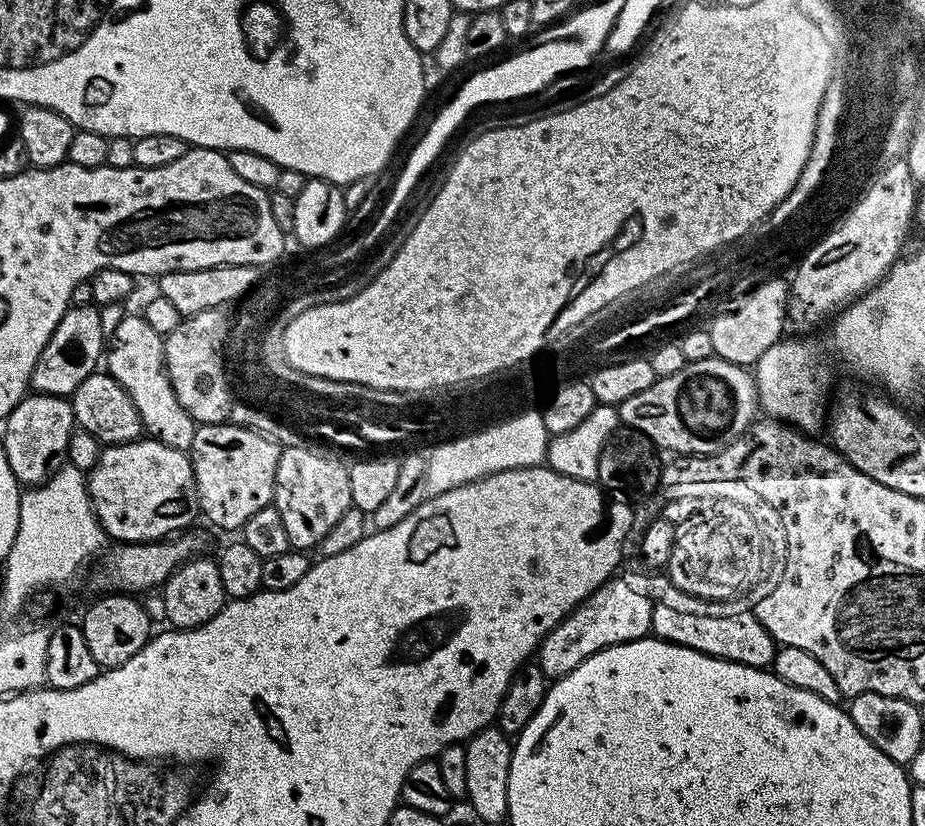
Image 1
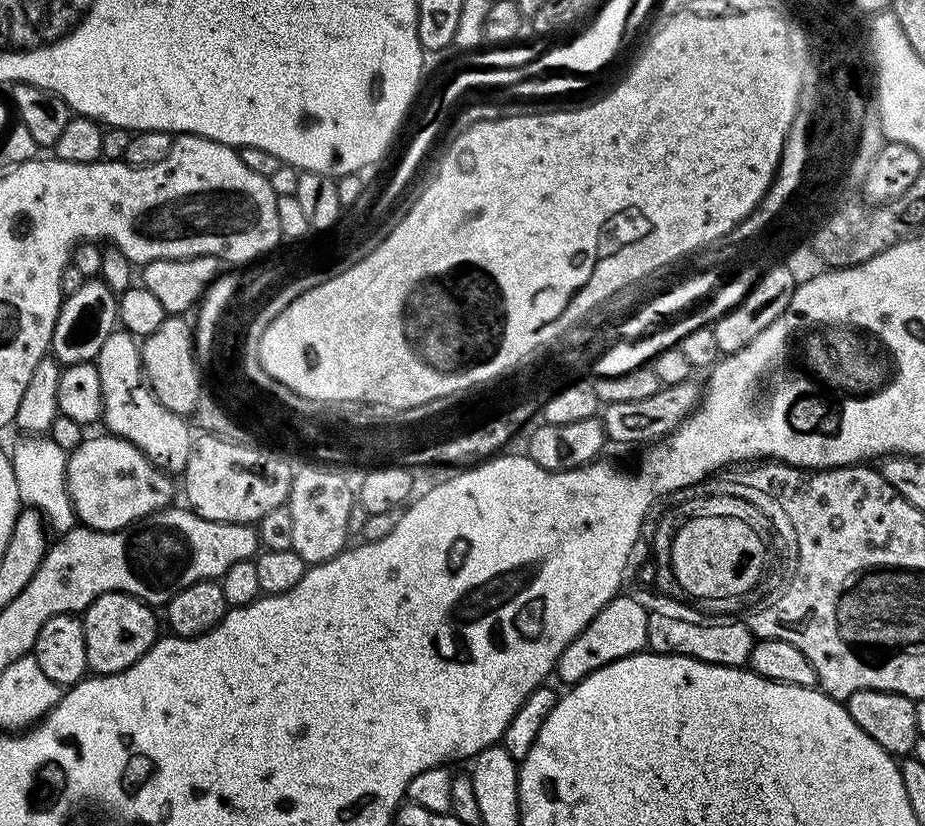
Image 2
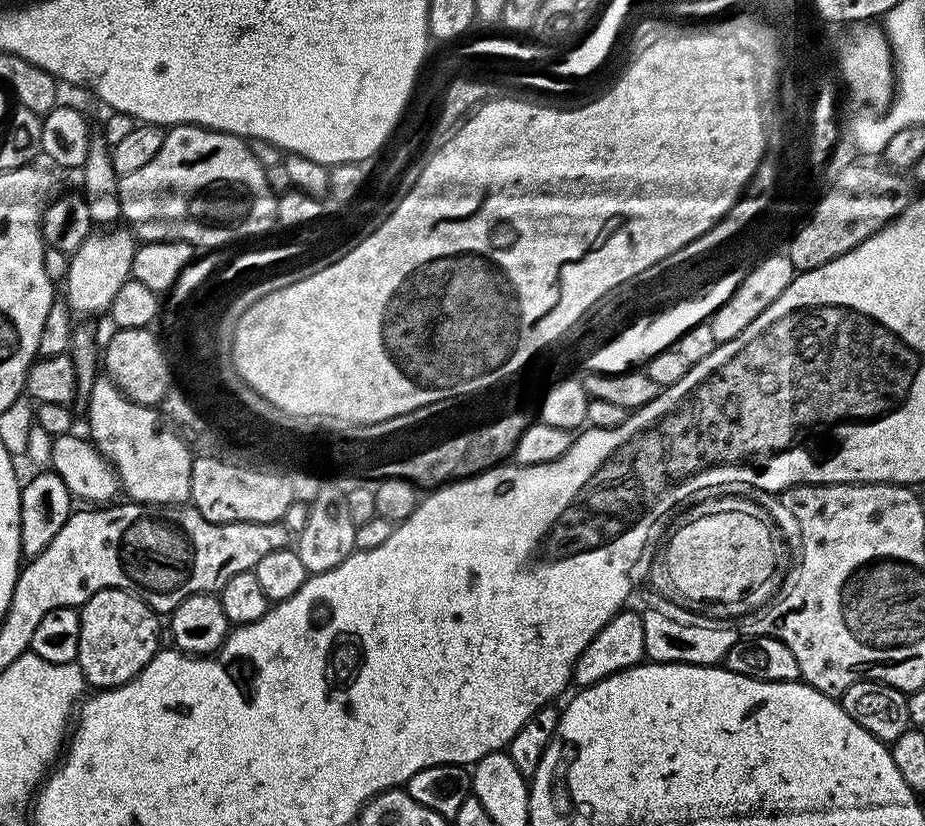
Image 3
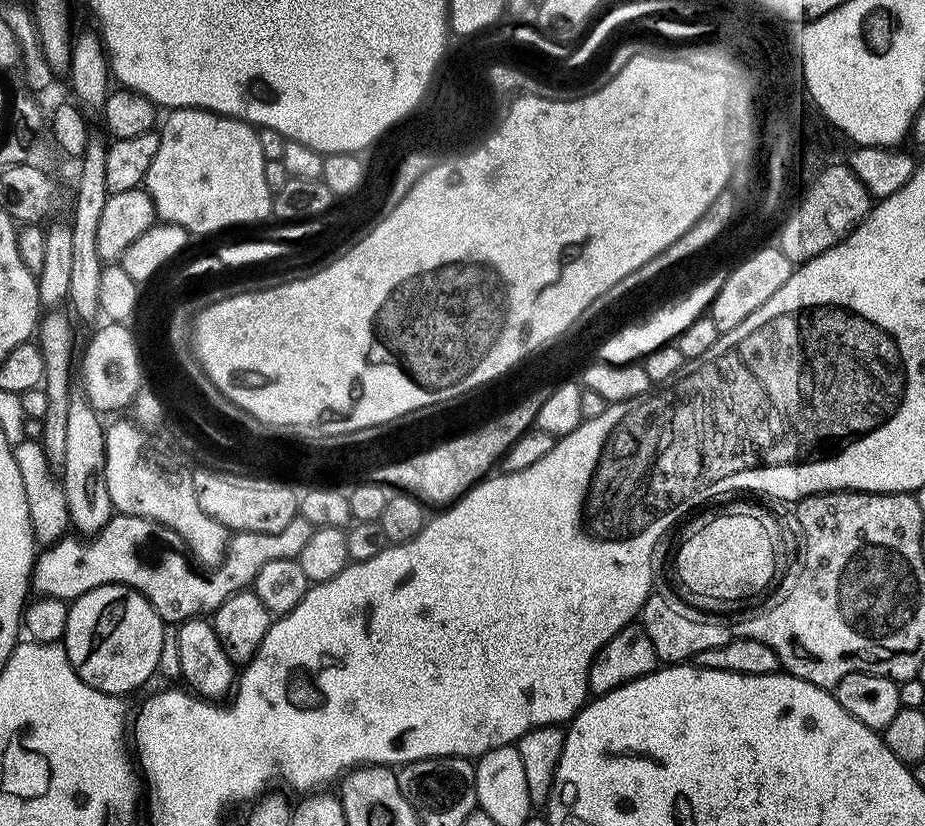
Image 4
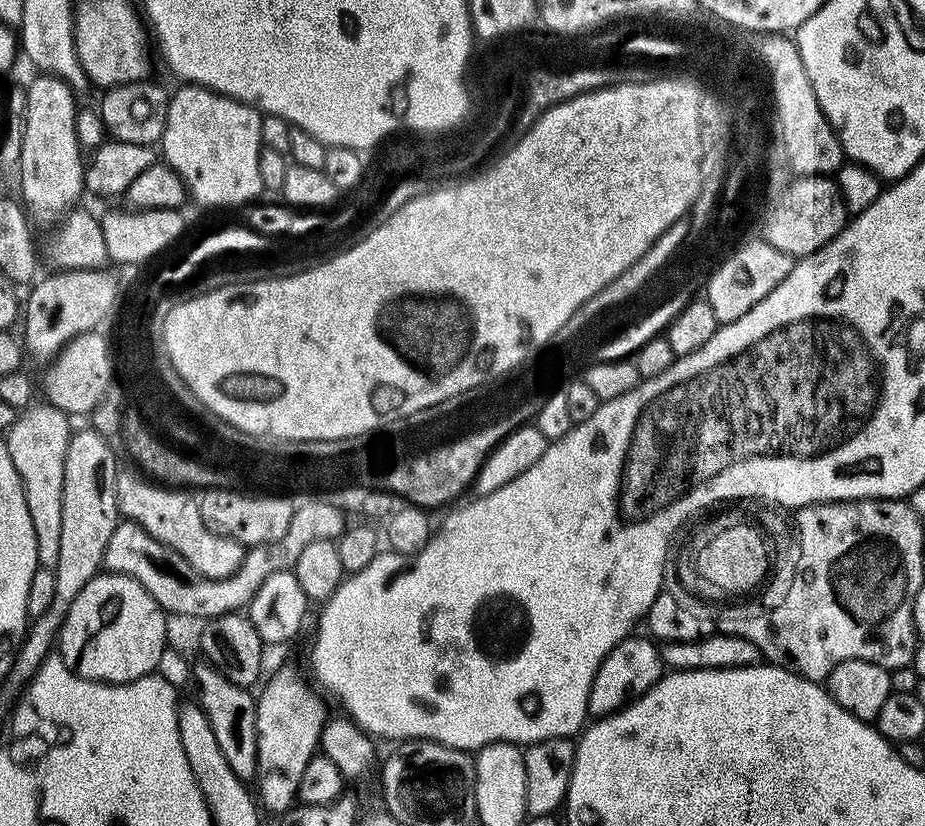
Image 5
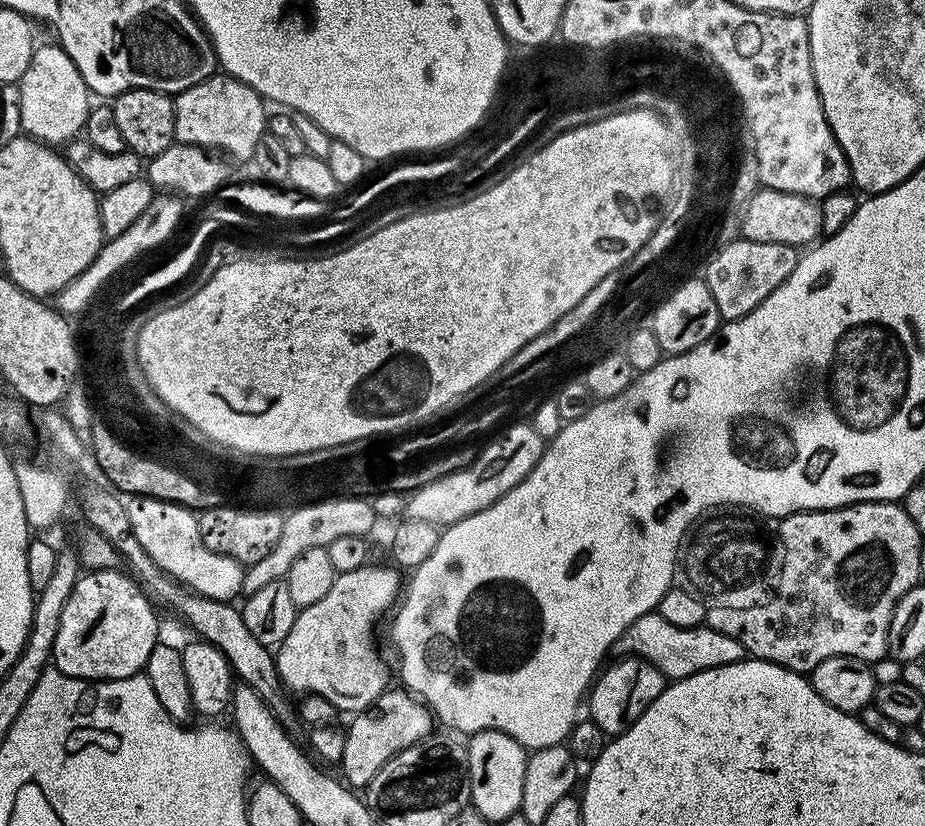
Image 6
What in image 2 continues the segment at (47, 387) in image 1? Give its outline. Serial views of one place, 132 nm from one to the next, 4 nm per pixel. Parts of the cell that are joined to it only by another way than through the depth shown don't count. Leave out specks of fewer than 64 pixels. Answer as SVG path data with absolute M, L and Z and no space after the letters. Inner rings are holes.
M99 278L85 279L84 284L74 294L63 297L52 335L51 355L55 356L62 366L91 364L95 361L98 350L102 350L102 342L106 342L106 338L117 324L117 293L110 291Z

